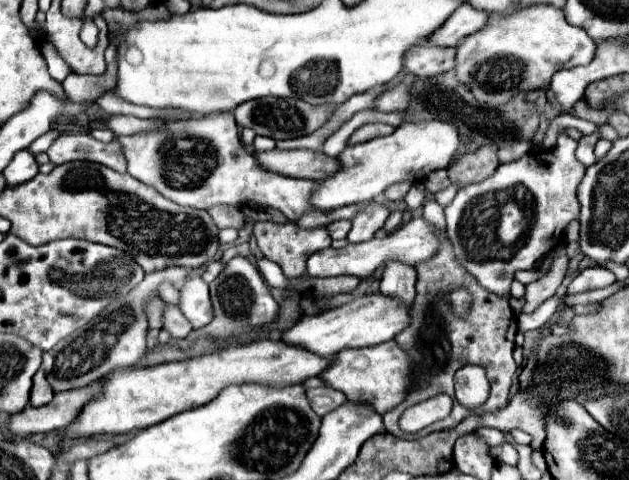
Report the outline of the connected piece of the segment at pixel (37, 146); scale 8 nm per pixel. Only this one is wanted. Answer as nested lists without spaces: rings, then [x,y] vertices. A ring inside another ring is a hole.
[[[51,130],[51,134],[47,134],[47,136],[43,136],[43,138],[37,138],[28,149],[34,155],[45,152],[57,136],[59,136],[59,132],[57,132],[57,130]]]

